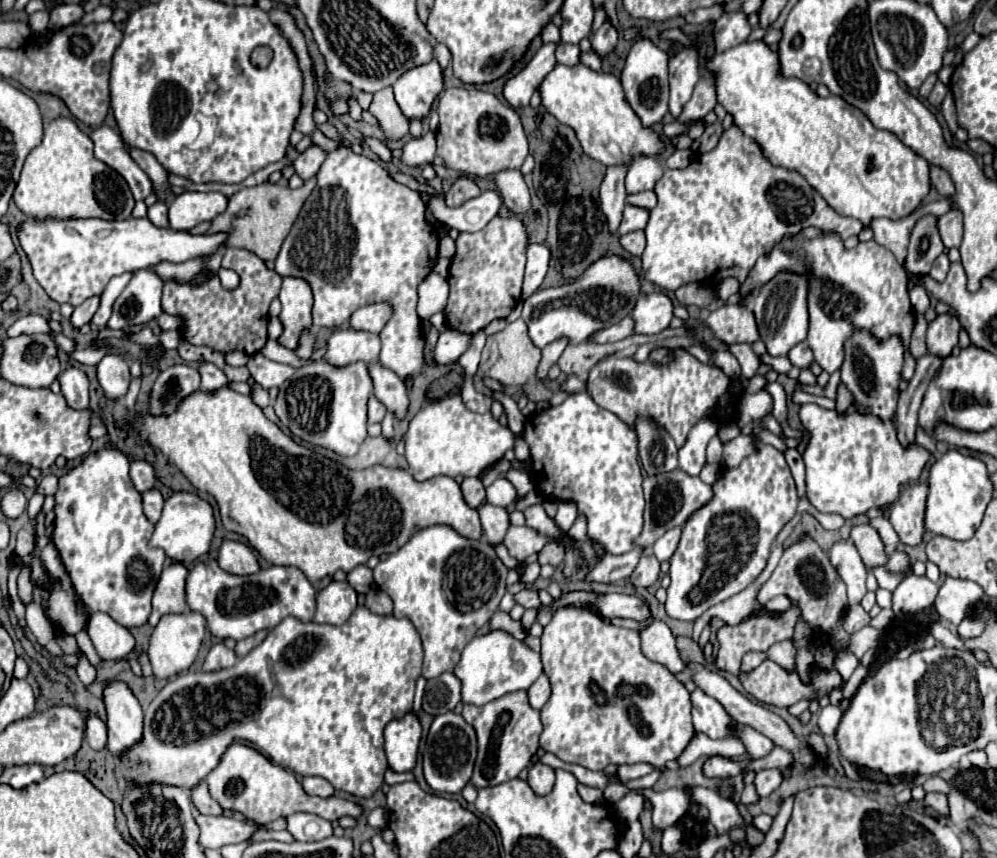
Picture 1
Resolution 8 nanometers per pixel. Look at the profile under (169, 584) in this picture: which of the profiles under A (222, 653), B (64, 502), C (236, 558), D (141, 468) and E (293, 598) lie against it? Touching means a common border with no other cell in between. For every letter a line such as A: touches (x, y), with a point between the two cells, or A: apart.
A: apart
B: touches (152, 595)
C: apart
D: apart
E: touches (185, 589)

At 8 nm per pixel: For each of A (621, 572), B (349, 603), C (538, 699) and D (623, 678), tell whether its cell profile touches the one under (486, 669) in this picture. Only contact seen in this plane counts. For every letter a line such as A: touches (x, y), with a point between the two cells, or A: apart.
A: apart
B: apart
C: touches (535, 680)
D: touches (541, 661)

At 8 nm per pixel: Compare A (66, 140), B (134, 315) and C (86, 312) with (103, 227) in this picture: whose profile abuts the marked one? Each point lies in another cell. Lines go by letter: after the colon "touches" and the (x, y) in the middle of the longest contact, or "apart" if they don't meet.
A: touches (80, 217)
B: touches (143, 268)
C: touches (88, 298)

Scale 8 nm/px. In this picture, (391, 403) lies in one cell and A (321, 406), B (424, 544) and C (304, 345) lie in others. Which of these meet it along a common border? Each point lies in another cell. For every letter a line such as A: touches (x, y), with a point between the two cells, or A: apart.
A: touches (370, 378)
B: apart
C: apart

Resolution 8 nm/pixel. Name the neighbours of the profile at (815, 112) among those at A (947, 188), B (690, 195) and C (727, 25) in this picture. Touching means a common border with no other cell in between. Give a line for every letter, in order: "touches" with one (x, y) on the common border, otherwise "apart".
A: touches (930, 177)
B: touches (808, 182)
C: touches (730, 47)

